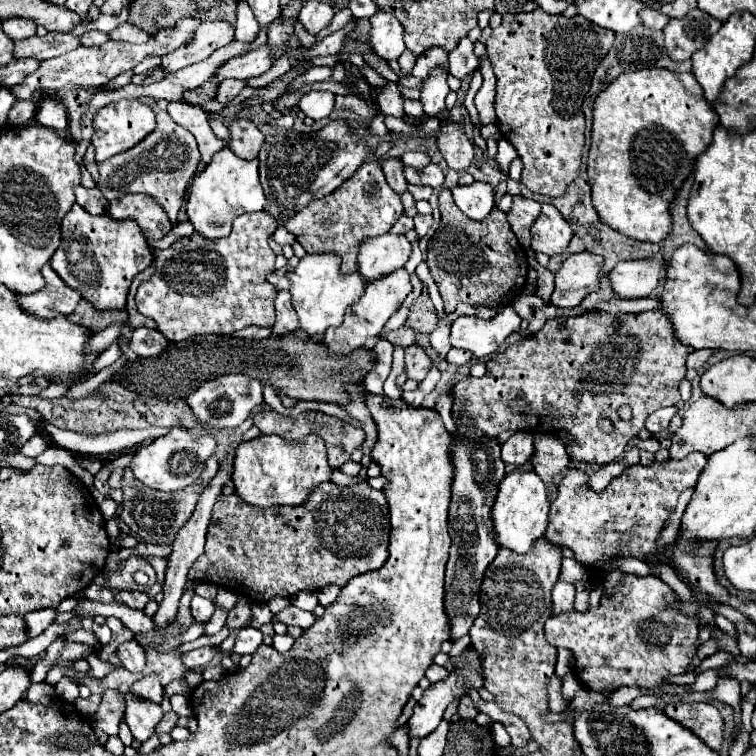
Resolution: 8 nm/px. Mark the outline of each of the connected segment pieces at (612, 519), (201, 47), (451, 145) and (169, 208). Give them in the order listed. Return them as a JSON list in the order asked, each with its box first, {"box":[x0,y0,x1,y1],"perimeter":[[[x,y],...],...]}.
[{"box":[545,452,707,594],"perimeter":[[[693,452],[683,460],[655,462],[651,466],[635,464],[627,472],[611,480],[611,484],[595,492],[589,486],[589,476],[579,468],[567,468],[561,484],[557,486],[557,498],[549,510],[549,524],[545,538],[557,546],[567,546],[575,552],[575,560],[591,570],[595,582],[605,588],[605,594],[613,594],[621,582],[623,572],[619,568],[607,568],[607,562],[619,558],[647,560],[655,556],[659,560],[657,538],[665,528],[665,522],[677,506],[677,498],[686,486],[695,486],[707,462],[707,456]]]},{"box":[161,22,235,72],"perimeter":[[[203,22],[203,26],[197,28],[197,34],[189,46],[183,46],[181,50],[169,52],[163,56],[161,66],[167,72],[175,72],[179,68],[185,68],[189,64],[201,62],[209,58],[217,48],[227,46],[231,40],[235,40],[235,26],[229,22]]]},{"box":[439,122,473,170],"perimeter":[[[443,122],[439,138],[439,150],[445,156],[449,168],[453,170],[467,170],[473,162],[473,144],[465,136],[465,132],[457,124]]]},{"box":[97,108,201,224],"perimeter":[[[155,108],[155,114],[157,128],[147,138],[143,138],[137,146],[99,164],[101,178],[97,182],[97,188],[107,200],[123,198],[127,192],[151,194],[165,208],[169,220],[177,224],[177,214],[183,204],[185,190],[197,172],[201,154],[197,148],[197,140],[193,138],[193,134],[189,134],[189,130],[175,124],[165,110]]]}]

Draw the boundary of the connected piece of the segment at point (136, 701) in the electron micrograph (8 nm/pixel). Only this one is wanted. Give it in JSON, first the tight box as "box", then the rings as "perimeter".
{"box":[125,692,163,742],"perimeter":[[[127,692],[125,698],[127,698],[125,722],[129,724],[129,728],[137,740],[141,740],[141,742],[149,740],[155,726],[163,718],[161,706],[155,702],[149,702],[145,698],[139,698],[133,692]]]}

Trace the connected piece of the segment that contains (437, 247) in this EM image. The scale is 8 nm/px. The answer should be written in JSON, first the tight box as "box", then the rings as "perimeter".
{"box":[427,188,529,312],"perimeter":[[[447,188],[439,194],[439,210],[441,226],[435,230],[427,246],[427,266],[439,286],[445,312],[455,312],[459,302],[503,308],[511,304],[515,296],[521,296],[527,284],[529,264],[523,246],[507,222],[507,214],[499,208],[493,208],[485,220],[471,220],[457,208],[451,190]]]}

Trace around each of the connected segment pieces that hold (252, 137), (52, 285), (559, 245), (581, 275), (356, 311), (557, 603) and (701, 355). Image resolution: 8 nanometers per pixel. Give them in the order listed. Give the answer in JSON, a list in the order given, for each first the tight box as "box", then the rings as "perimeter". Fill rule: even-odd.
[{"box":[229,118,265,160],"perimeter":[[[237,118],[237,120],[231,120],[229,122],[229,148],[245,158],[245,160],[253,160],[257,158],[257,152],[259,148],[263,146],[263,140],[265,136],[259,132],[259,128],[247,120],[247,118]]]},{"box":[17,264,81,318],"perimeter":[[[49,264],[43,266],[41,274],[47,282],[45,288],[39,290],[37,294],[19,296],[17,300],[21,302],[21,308],[29,310],[33,314],[39,314],[39,318],[55,318],[57,314],[69,316],[75,310],[75,306],[79,304],[81,294],[77,290],[69,288]]]},{"box":[531,204,573,256],"perimeter":[[[543,204],[541,216],[531,228],[531,248],[547,256],[563,254],[573,238],[569,222],[551,204]]]},{"box":[551,252,603,308],"perimeter":[[[591,252],[571,254],[555,274],[555,292],[551,304],[559,308],[575,308],[581,300],[599,288],[603,258]]]},{"box":[323,270,413,354],"perimeter":[[[395,270],[375,282],[369,282],[365,286],[365,294],[349,308],[349,312],[345,314],[345,320],[341,326],[337,328],[329,328],[325,332],[325,338],[323,342],[329,346],[329,350],[337,352],[337,354],[347,354],[359,346],[365,346],[367,340],[371,338],[377,338],[385,326],[385,322],[401,308],[403,300],[411,294],[413,286],[409,282],[409,272],[407,270]]]},{"box":[553,580,575,616],"perimeter":[[[557,580],[553,588],[553,614],[559,616],[561,612],[571,612],[573,604],[575,604],[575,584]]]},{"box":[687,350,713,370],"perimeter":[[[695,350],[693,354],[689,354],[689,358],[687,358],[687,368],[693,368],[693,370],[699,370],[705,362],[707,362],[707,358],[713,354],[713,350]]]}]

